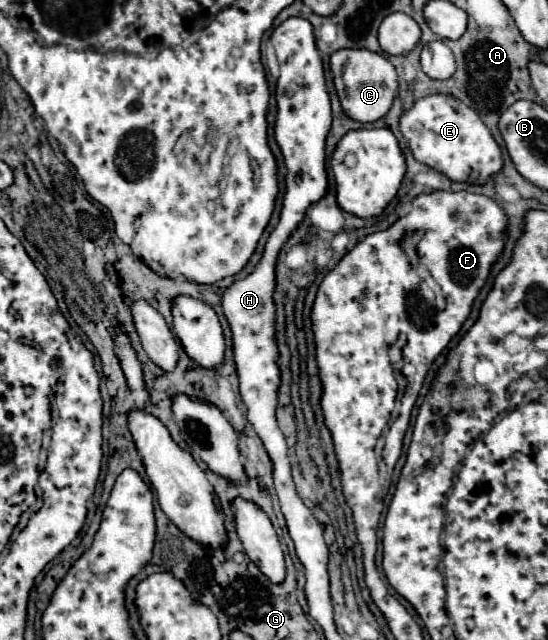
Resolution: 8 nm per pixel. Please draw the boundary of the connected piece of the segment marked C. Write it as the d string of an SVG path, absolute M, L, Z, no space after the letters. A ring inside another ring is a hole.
M338 50L330 58L330 70L334 74L334 86L342 102L344 112L356 122L376 122L384 118L398 94L398 74L386 56L370 50Z

